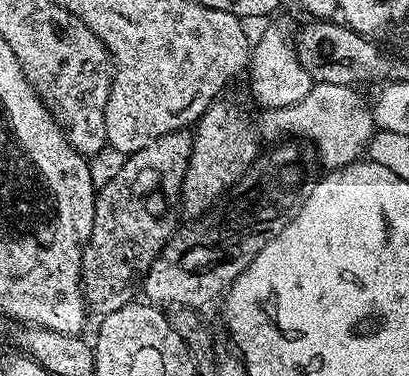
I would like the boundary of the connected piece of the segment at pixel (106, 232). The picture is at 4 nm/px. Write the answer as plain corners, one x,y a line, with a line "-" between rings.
187,129
161,135
153,139
153,143
141,147
141,151
130,154
124,160
127,162
104,185
102,182
98,186
93,211
93,231
89,235
87,246
83,248
81,282
83,299
92,314
106,315
113,311
121,311
121,307
136,300
137,290
142,286
149,267
180,224
185,171
194,143
195,138

